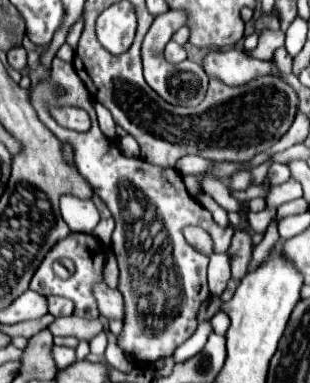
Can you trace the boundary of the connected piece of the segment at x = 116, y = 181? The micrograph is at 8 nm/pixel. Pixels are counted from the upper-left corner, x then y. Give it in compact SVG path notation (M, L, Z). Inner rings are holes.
M55 57L49 75L41 79L37 87L31 87L29 97L43 125L47 125L59 141L71 145L79 173L93 185L95 193L113 213L115 231L111 247L119 261L119 291L125 299L125 321L121 341L117 341L119 347L139 365L151 365L161 357L173 355L173 349L195 333L197 309L207 297L211 297L207 289L209 255L197 253L197 249L185 241L183 229L187 225L203 227L213 239L213 253L221 253L229 249L233 227L221 229L213 217L209 217L209 211L187 193L177 169L157 167L145 159L125 157L117 143L101 133L89 91L71 63ZM47 105L75 105L85 109L91 117L91 129L79 133L61 127L49 115Z

